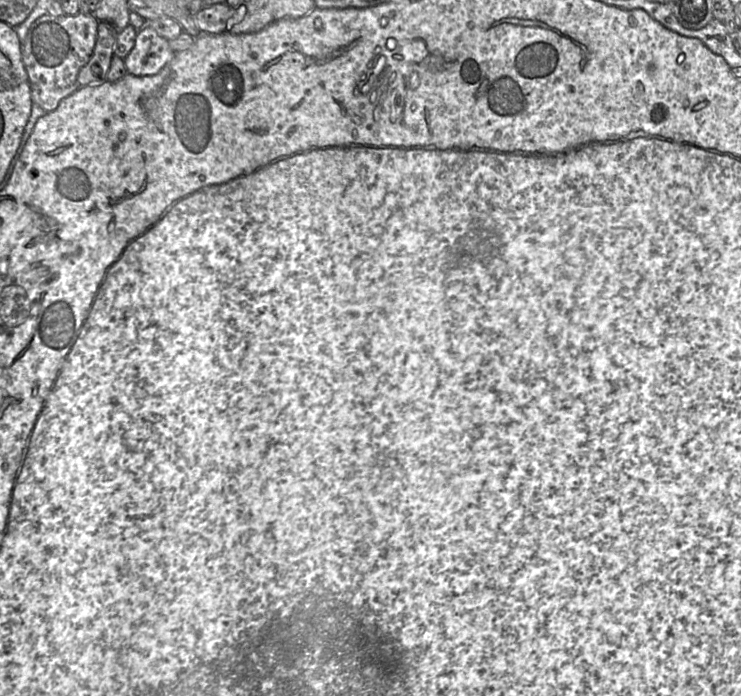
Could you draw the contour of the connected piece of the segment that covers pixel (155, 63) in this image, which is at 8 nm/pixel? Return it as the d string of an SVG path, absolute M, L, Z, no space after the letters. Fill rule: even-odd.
M145 25L135 38L135 45L130 53L124 58L124 63L128 75L132 76L152 76L159 73L173 58L175 52L169 46L169 40L158 35L158 33L148 25Z

